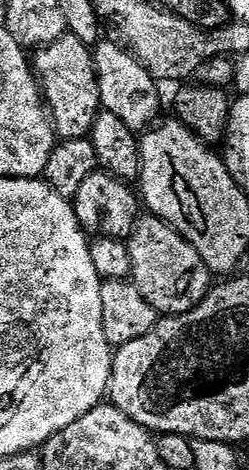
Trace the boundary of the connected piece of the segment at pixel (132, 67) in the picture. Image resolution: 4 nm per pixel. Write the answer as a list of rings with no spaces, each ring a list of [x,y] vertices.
[[[108,40],[99,41],[93,54],[103,111],[120,118],[132,131],[142,132],[151,127],[159,119],[160,112],[159,85],[151,73],[135,59],[132,52]]]

